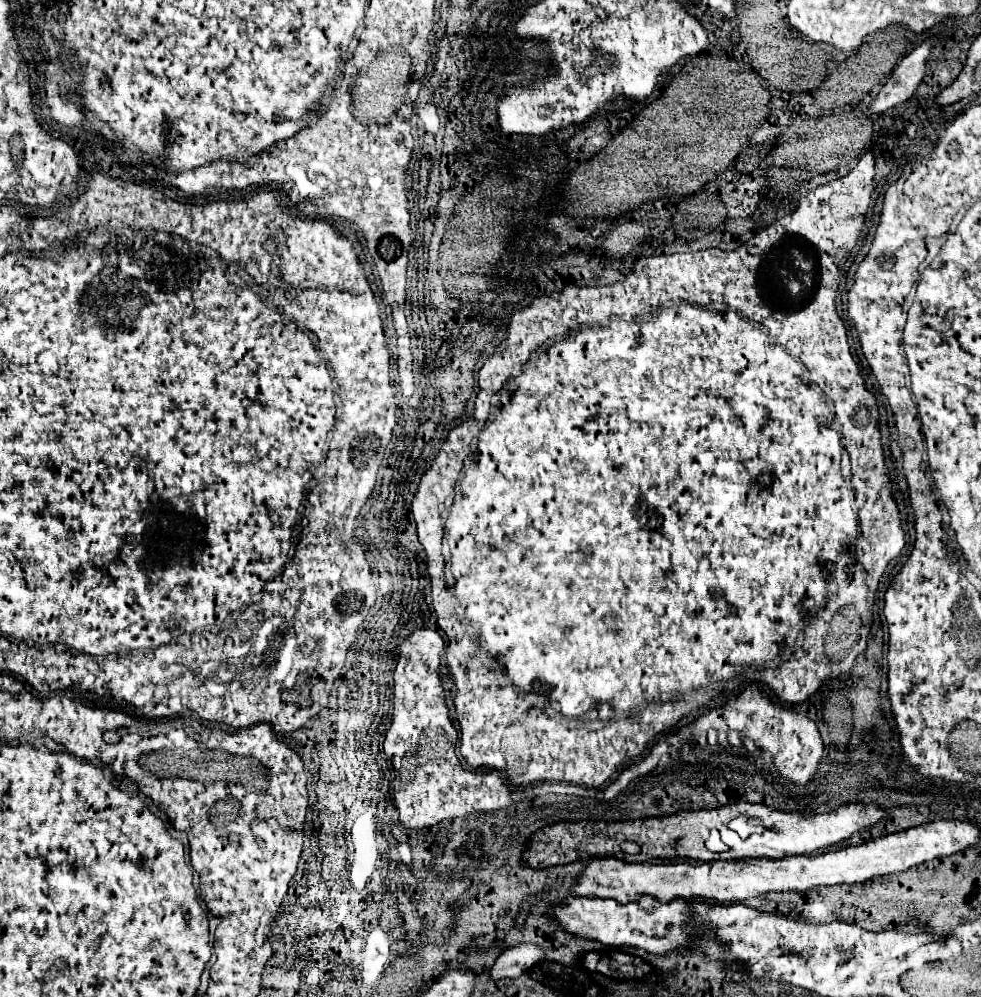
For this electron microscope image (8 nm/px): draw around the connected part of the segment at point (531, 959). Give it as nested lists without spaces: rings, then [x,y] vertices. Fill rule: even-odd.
[[[523,943],[499,953],[497,961],[489,969],[489,977],[493,981],[505,979],[505,977],[519,977],[539,961],[543,961],[543,951],[537,945]]]

